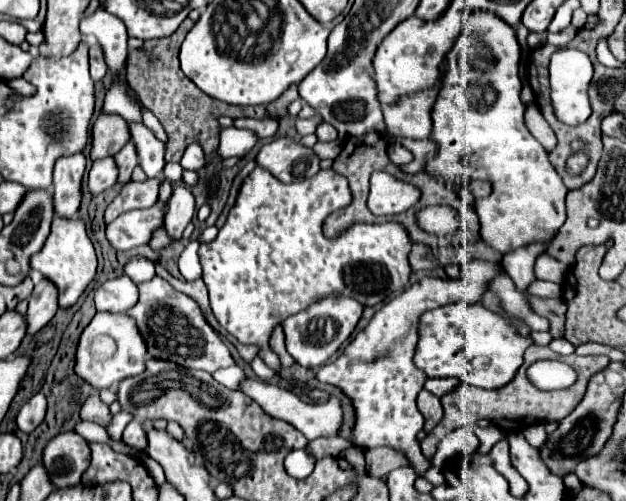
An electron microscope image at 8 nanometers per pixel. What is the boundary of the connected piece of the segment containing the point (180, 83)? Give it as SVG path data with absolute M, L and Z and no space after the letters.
M184 19L182 25L174 31L174 35L164 37L164 39L148 39L148 41L144 41L144 45L140 49L128 51L128 59L126 59L126 81L140 95L142 103L162 123L162 127L164 127L164 131L168 135L168 141L166 141L166 161L176 161L176 163L182 159L184 149L190 143L194 143L194 141L202 145L206 155L210 155L218 147L220 125L218 125L216 117L220 117L220 115L228 115L228 117L248 115L248 117L262 119L262 117L268 115L266 105L236 107L236 105L222 103L222 101L202 93L182 73L180 63L178 63L178 51L180 51L180 45L182 45L184 37L192 29L192 25L194 25L192 19Z

